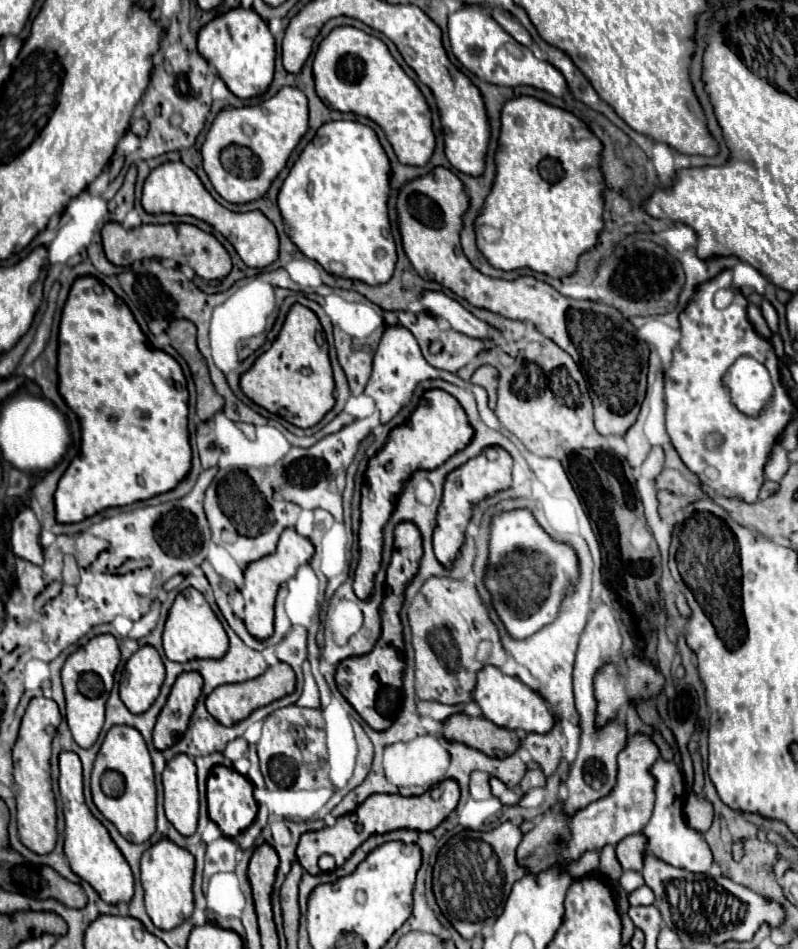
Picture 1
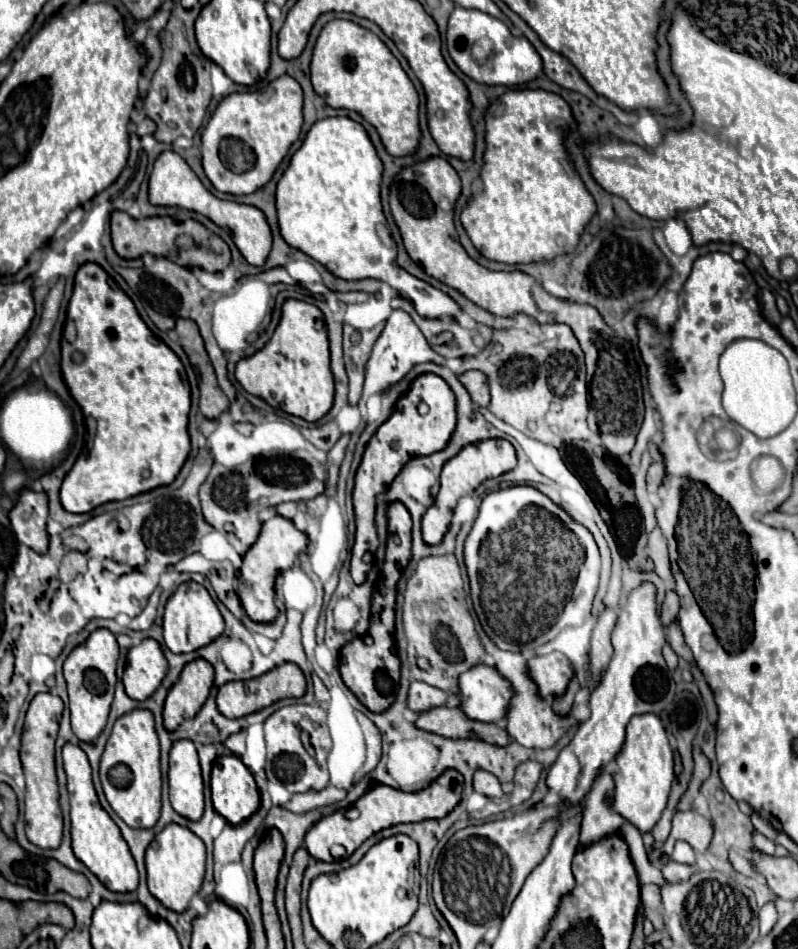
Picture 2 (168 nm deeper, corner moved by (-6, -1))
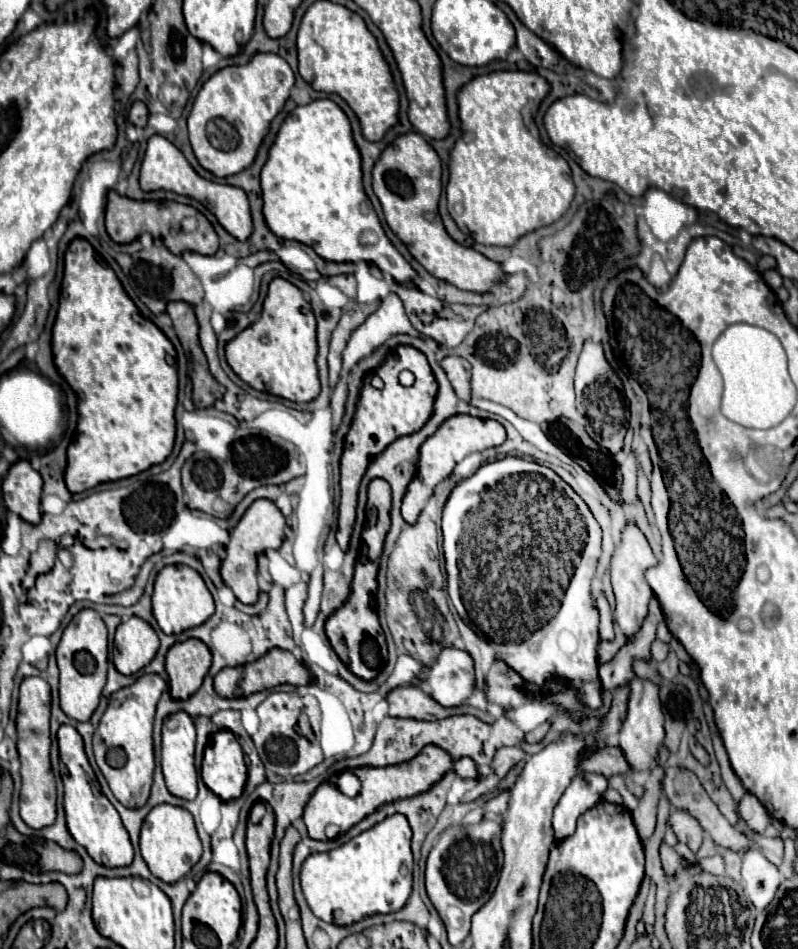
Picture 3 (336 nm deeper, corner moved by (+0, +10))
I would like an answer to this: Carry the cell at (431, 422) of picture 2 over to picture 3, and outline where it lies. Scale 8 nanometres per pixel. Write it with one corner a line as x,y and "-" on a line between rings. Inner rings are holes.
398,347
396,349
398,359
388,357
386,363
382,367
378,367
378,375
384,381
382,389
374,389
374,387
364,387
354,419
352,419
352,427
346,435
346,445
344,445
344,455
340,461
340,489
342,489
342,501
340,501
340,517
338,517
338,545
342,551
348,549
350,545
350,537
354,531
354,521
356,521
356,505
358,505
358,489
360,489
360,481
366,473
366,465
370,465
370,461
374,457
378,457
378,453
382,453
382,449
386,449
386,445
390,445
390,441
396,441
398,437
404,437
406,433
416,433
418,429
422,429
422,425
426,425
426,421
430,419
430,409
434,409
434,393
438,393
438,383
434,381
434,373
426,361
426,355
420,353
414,347
-
400,371
412,371
416,381
410,387
400,385
398,375

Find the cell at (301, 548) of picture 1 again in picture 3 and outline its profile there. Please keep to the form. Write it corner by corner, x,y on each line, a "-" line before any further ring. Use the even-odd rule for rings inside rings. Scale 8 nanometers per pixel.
258,499
248,507
244,517
230,531
230,543
226,547
226,559
222,561
220,573
224,583
234,591
236,599
242,601
244,605
254,605
258,601
258,593
260,593
260,587
256,581
258,555
264,553
266,549
280,549
284,541
284,529
286,529
286,517
282,515
282,511
272,501

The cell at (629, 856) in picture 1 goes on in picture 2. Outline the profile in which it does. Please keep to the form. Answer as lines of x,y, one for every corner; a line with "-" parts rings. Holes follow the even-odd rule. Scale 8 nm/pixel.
694,810
688,812
676,812
674,814
674,822
672,822
672,832
668,836
668,840
664,842
664,846
660,848
660,852
664,854
672,854
674,850
674,842
676,840
686,840
696,854
706,852
710,840
712,840
714,828
712,822
704,816
700,816

